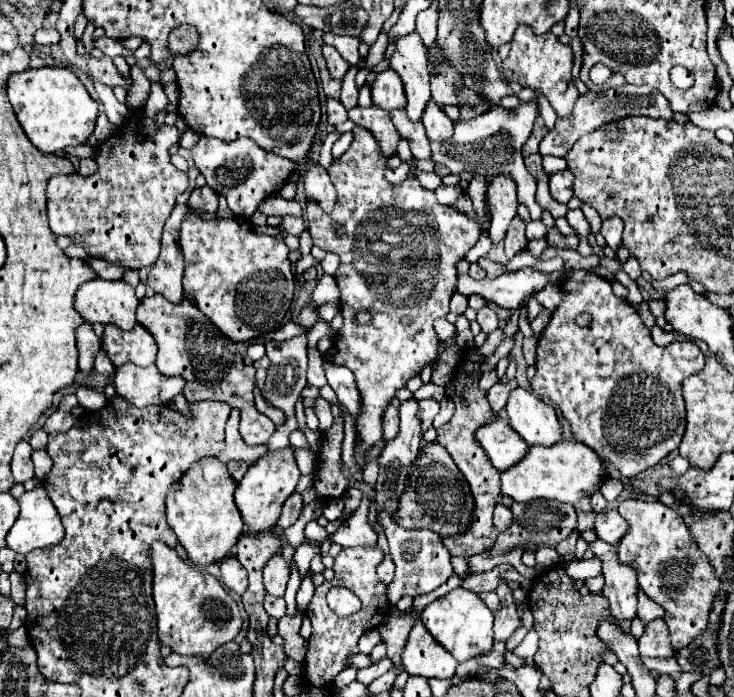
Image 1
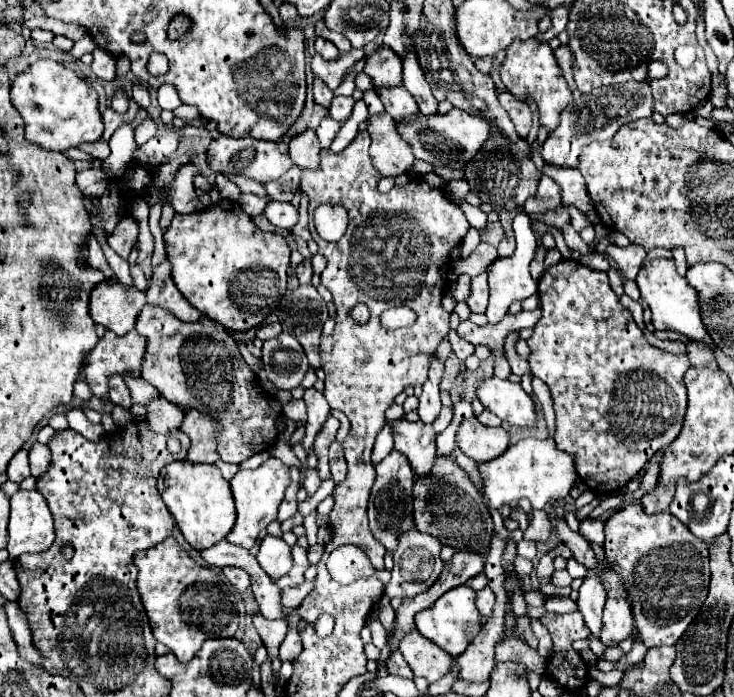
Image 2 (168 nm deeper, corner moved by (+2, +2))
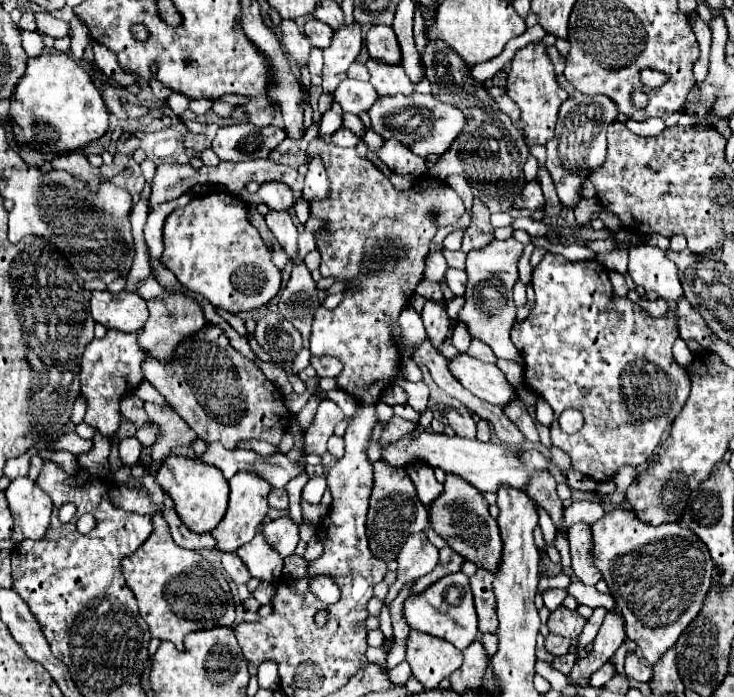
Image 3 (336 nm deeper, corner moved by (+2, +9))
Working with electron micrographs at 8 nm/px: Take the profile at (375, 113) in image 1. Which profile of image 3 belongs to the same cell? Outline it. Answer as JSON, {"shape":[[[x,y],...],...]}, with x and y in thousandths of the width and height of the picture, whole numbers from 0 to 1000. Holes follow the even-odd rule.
{"shape":[[[526,201],[520,212],[512,221],[537,250],[559,250],[559,253],[575,253],[580,247],[580,230],[559,218],[548,204],[542,201]]]}

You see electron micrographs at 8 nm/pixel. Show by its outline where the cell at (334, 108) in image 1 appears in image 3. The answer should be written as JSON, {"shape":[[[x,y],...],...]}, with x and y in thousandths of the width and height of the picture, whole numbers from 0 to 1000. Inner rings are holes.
{"shape":[[[425,69],[422,86],[420,86],[420,100],[425,109],[425,123],[436,123],[436,118],[439,118],[439,72]]]}

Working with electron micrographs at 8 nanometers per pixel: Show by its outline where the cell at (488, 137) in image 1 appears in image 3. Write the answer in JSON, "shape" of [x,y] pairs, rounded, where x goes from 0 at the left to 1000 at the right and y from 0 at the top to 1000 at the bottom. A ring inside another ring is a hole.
{"shape":[[[540,135],[540,138],[515,138],[515,143],[501,158],[504,184],[520,198],[542,198],[553,207],[564,221],[583,227],[583,224],[602,224],[621,195],[629,189],[635,172],[632,164],[619,155],[616,149],[605,149],[589,135]]]}

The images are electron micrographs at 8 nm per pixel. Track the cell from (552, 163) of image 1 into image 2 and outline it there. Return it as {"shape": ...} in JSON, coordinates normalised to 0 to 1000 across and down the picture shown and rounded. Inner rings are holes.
{"shape":[[[741,237],[741,248],[752,254],[766,268],[766,291],[779,291],[790,303],[804,303],[807,288],[796,271],[796,257],[787,242],[782,240],[760,240],[760,237]]]}

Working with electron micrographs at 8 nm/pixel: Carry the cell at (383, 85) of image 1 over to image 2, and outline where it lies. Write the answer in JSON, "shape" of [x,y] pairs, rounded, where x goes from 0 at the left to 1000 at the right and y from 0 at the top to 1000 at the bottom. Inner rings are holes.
{"shape":[[[520,67],[515,76],[504,79],[496,96],[496,105],[504,108],[507,122],[515,125],[542,125],[548,122],[548,85],[529,67]]]}

